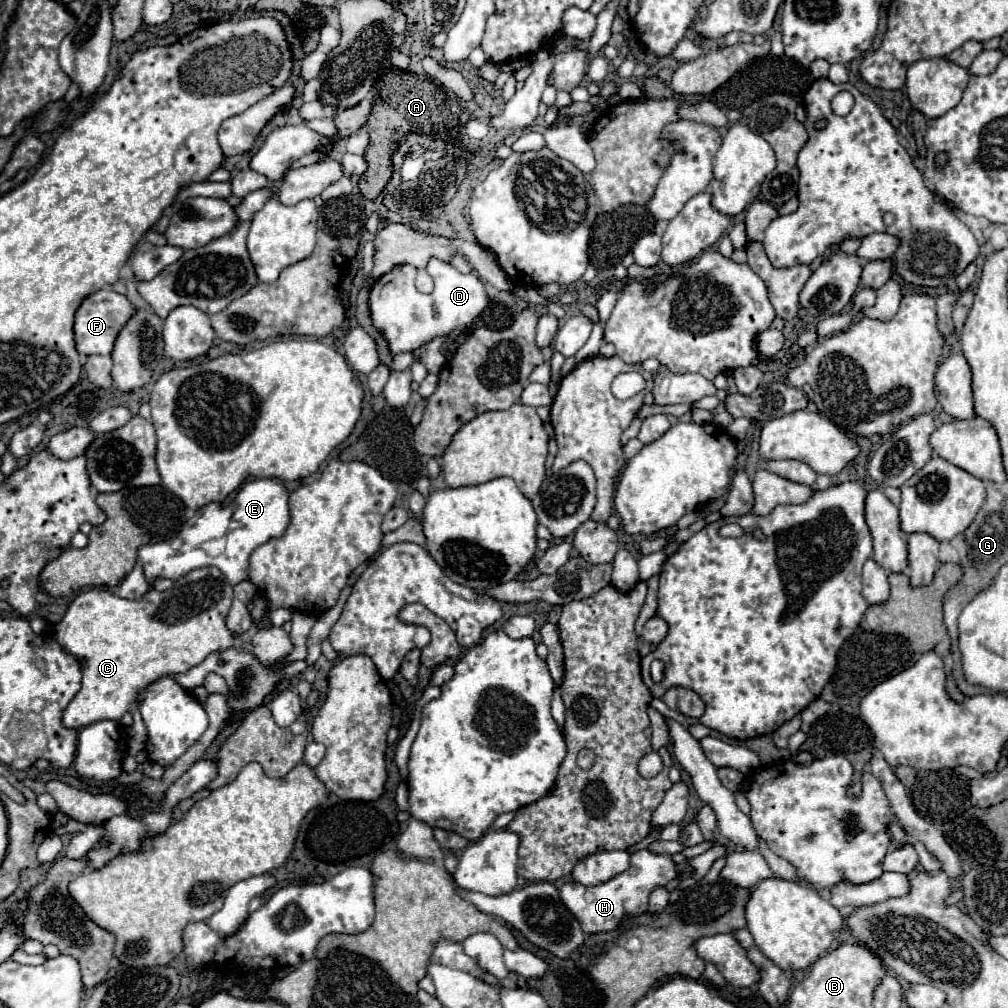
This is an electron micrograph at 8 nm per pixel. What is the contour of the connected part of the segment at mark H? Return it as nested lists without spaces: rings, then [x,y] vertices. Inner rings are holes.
[[[644,848],[632,854],[630,868],[612,880],[598,884],[598,886],[584,886],[578,882],[568,882],[560,888],[560,898],[580,918],[580,924],[584,926],[586,934],[600,934],[600,932],[612,932],[622,926],[624,918],[642,916],[648,910],[648,898],[650,894],[660,888],[668,886],[678,876],[678,868],[670,854],[654,854],[652,850]]]

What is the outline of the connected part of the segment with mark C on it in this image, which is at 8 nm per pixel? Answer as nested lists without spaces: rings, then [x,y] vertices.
[[[198,568],[174,580],[166,592],[150,590],[142,600],[124,600],[108,590],[86,590],[54,626],[56,640],[82,664],[82,690],[64,710],[64,726],[84,728],[100,720],[120,720],[128,706],[156,680],[184,674],[212,652],[234,648],[236,634],[226,626],[233,587],[214,568]]]

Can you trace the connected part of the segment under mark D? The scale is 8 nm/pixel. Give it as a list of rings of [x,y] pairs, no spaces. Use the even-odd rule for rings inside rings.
[[[430,258],[426,270],[434,280],[432,294],[416,290],[414,280],[418,270],[408,264],[392,268],[388,274],[378,278],[370,290],[372,322],[388,340],[392,354],[414,352],[436,336],[448,336],[454,330],[470,328],[490,304],[486,286],[476,274],[462,274],[452,264],[438,258]]]

